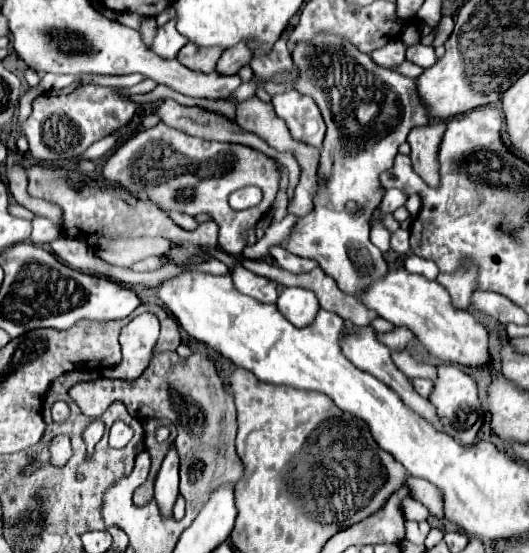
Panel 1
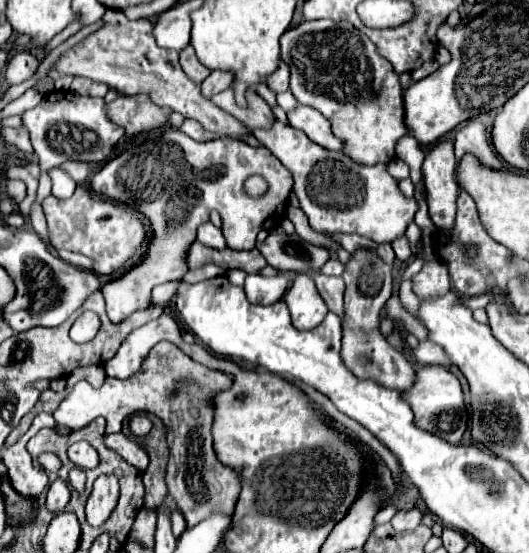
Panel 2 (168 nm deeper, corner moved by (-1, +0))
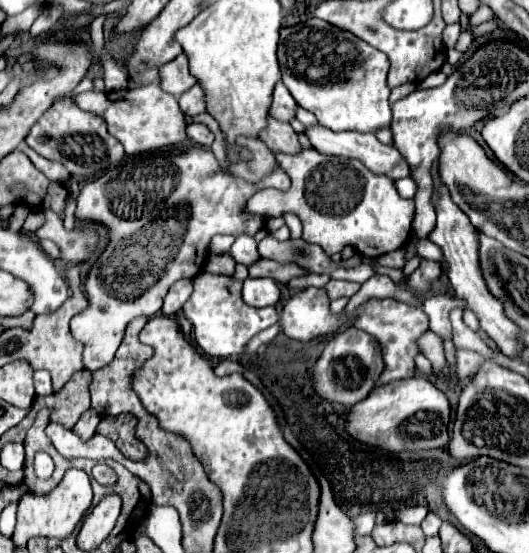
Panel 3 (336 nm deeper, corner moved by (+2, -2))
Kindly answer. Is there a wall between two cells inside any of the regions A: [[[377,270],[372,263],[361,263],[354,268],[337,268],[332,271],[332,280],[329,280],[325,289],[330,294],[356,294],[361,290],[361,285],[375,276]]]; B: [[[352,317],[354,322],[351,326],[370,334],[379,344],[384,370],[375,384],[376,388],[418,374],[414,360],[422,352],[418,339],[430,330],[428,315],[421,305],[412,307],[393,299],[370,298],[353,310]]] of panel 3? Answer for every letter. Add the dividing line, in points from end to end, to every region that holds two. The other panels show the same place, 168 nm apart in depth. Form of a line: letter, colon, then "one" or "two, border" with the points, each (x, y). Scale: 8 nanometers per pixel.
A: two, border (332, 279), (347, 279), (361, 284)
B: one

